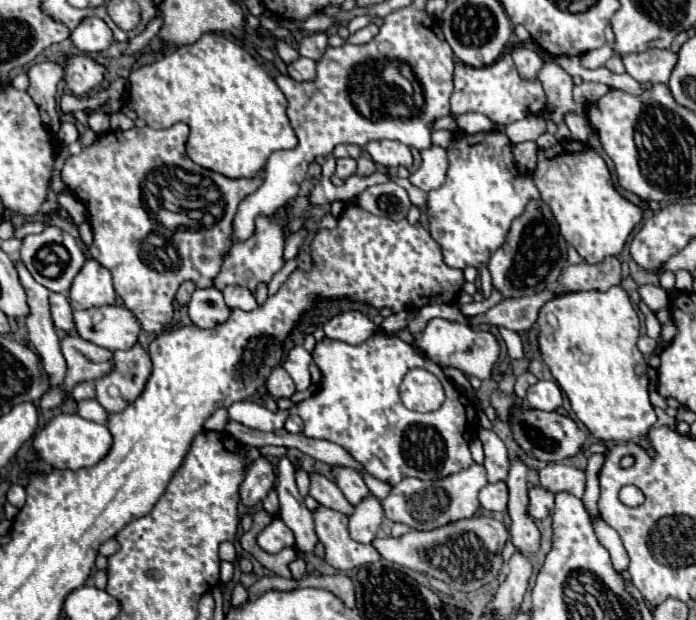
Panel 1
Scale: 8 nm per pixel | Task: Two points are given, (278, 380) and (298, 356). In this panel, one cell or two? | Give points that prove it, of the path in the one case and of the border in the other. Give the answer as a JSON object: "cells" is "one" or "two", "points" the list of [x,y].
{"cells":"two","points":[[281,365],[283,366],[283,369],[285,369],[285,371],[289,373],[291,379],[293,379],[293,381],[295,382],[298,391]]}

